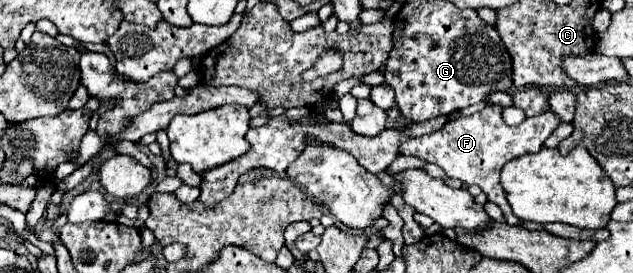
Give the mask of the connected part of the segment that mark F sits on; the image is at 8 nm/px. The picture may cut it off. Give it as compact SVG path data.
M485 108L473 116L451 120L441 130L437 130L433 134L405 140L401 144L401 154L419 156L425 162L433 162L433 164L441 166L449 178L457 178L467 186L469 184L479 186L487 194L489 202L495 202L503 210L505 222L511 226L517 226L519 218L511 212L511 206L507 202L507 194L499 184L499 172L509 160L541 150L543 142L551 136L551 132L559 124L561 124L561 120L557 118L557 114L547 110L539 116L525 118L519 126L507 126L501 118L499 108Z

